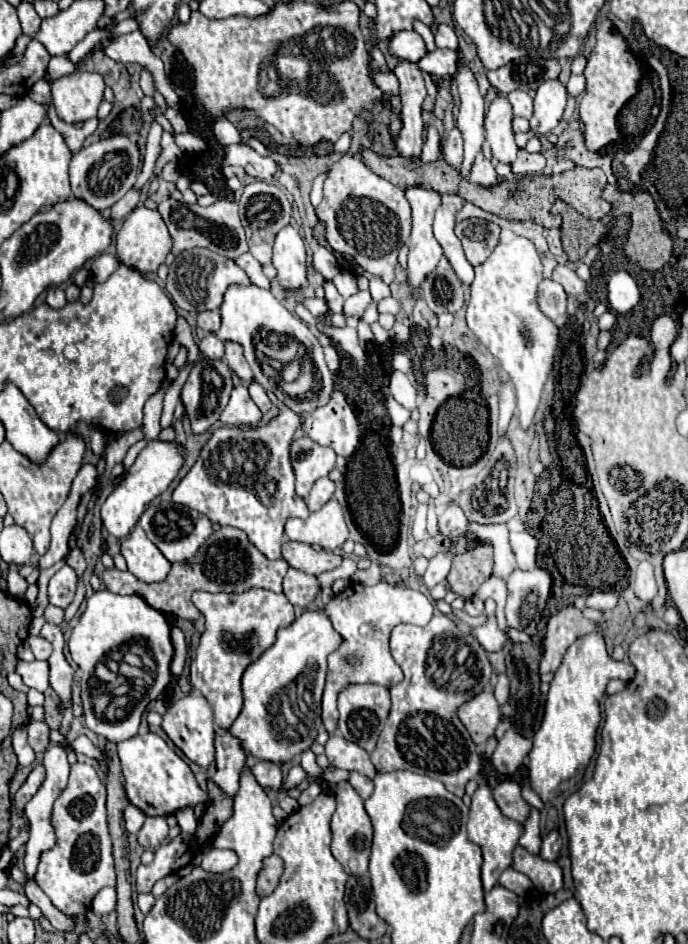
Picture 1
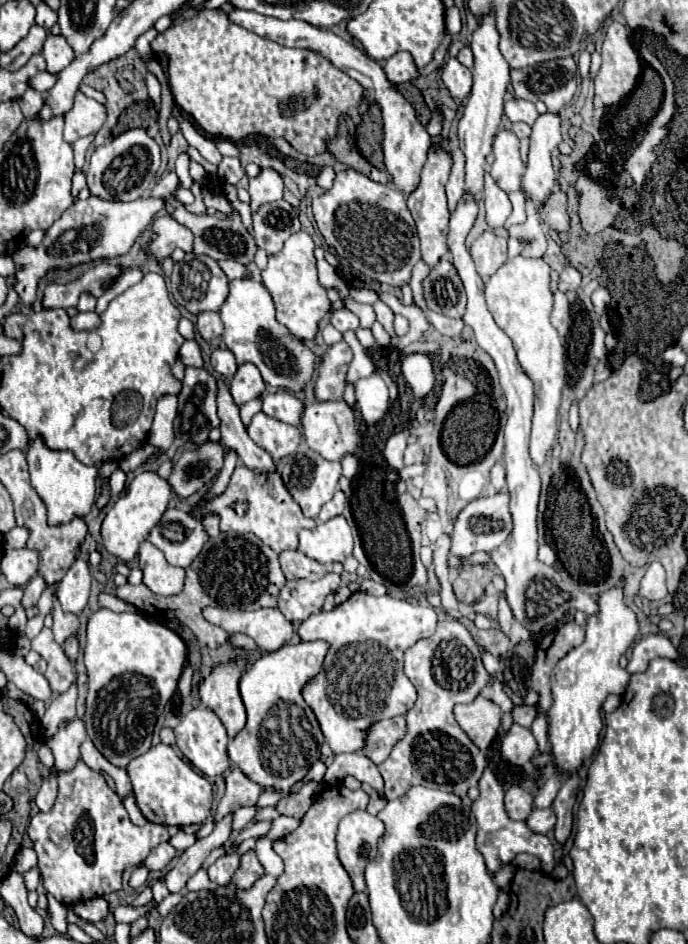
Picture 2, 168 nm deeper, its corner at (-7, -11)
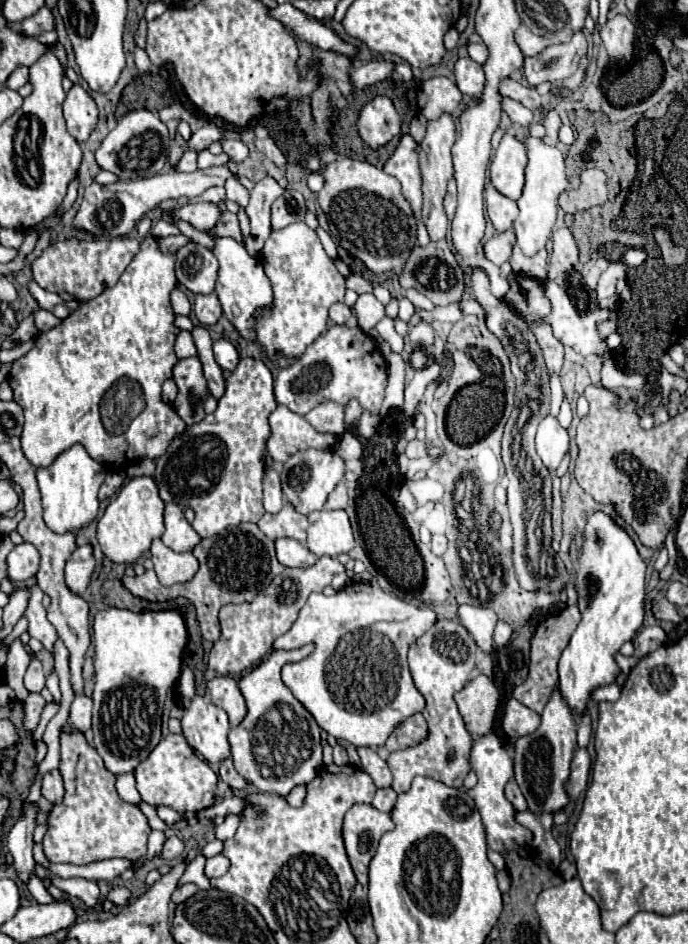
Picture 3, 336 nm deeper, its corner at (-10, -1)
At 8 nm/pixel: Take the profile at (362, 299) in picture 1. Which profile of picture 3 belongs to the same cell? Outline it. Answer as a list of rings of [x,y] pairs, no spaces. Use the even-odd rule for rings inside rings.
[[[335,303],[329,307],[329,319],[337,325],[343,325],[351,317],[351,313],[353,313],[351,307],[347,307],[345,303]]]

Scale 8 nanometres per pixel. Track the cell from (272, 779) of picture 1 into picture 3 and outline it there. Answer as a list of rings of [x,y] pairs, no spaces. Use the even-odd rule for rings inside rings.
[[[229,757],[229,759],[225,759],[225,761],[221,763],[219,775],[221,775],[221,779],[223,779],[231,789],[241,791],[241,789],[245,789],[245,787],[247,787],[247,781],[245,781],[237,771],[235,771],[235,767],[233,767],[233,759],[231,759],[231,757]]]

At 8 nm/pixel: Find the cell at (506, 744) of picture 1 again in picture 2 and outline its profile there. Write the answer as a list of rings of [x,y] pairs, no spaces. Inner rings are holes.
[[[512,723],[510,731],[502,737],[502,757],[512,765],[528,763],[538,751],[536,739],[528,727]]]

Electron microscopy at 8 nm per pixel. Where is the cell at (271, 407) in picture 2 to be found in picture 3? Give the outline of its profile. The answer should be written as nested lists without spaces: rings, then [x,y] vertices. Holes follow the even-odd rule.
[[[333,325],[305,349],[297,363],[281,369],[275,379],[275,399],[291,411],[307,415],[321,401],[331,399],[347,405],[351,397],[357,397],[363,409],[377,413],[381,409],[385,383],[387,369],[377,343],[359,327],[347,329],[345,325]]]

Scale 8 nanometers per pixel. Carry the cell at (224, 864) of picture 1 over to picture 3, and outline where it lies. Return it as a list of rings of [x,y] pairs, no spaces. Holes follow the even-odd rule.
[[[223,853],[207,859],[207,865],[205,865],[205,875],[207,877],[221,877],[227,871],[229,871],[229,859]]]

